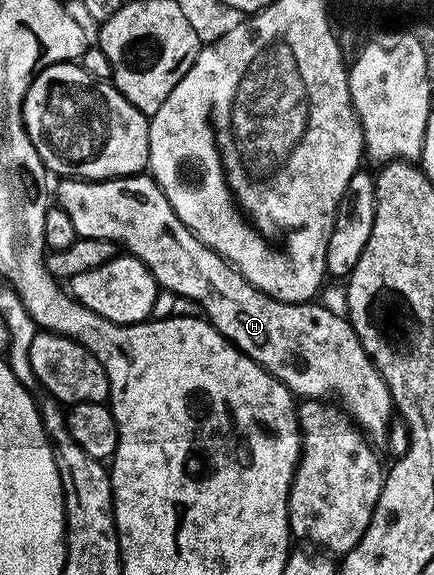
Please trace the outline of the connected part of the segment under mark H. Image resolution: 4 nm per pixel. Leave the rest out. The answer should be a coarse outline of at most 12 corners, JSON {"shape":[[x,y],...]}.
{"shape":[[148,174],[64,178],[80,238],[125,244],[293,397],[376,446],[392,395],[347,315],[259,292]]}

